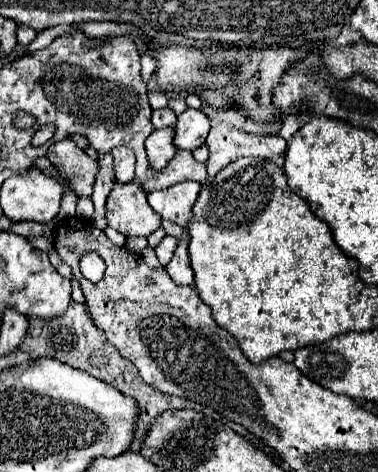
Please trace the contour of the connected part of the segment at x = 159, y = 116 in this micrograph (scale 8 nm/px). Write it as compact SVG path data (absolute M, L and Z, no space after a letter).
M170 108L154 110L152 112L152 124L154 124L154 128L174 128L176 126L176 114Z

